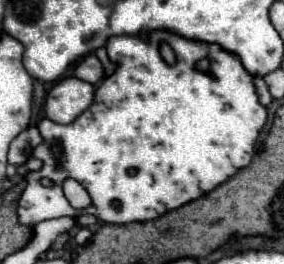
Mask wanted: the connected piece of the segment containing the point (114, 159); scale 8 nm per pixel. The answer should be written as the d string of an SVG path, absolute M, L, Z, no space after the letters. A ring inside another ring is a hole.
M151 30L147 38L111 36L105 48L109 60L115 62L117 68L111 76L105 76L101 80L99 88L95 90L93 104L71 124L57 124L49 118L43 118L37 124L45 142L33 150L33 156L43 162L43 168L25 174L27 186L17 206L19 222L25 226L33 226L37 222L61 216L69 216L75 220L83 214L93 214L105 224L155 220L215 190L219 184L235 176L241 168L249 166L255 154L255 142L267 122L267 108L259 102L253 76L245 70L237 54L225 50L219 44L189 40L167 30ZM161 40L165 40L177 56L177 64L173 68L169 68L161 60ZM203 58L209 60L209 72L201 72L197 68L197 62L201 62ZM53 142L61 142L65 152L65 162L61 170L55 168L55 160L51 156ZM41 178L49 178L53 186L43 186L39 182ZM63 178L77 180L89 192L93 204L85 210L75 210L63 196ZM113 200L121 202L121 210L115 210L111 206Z

